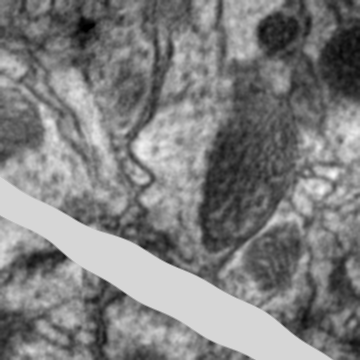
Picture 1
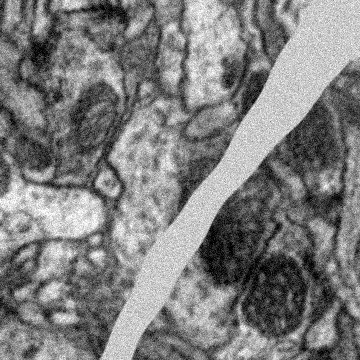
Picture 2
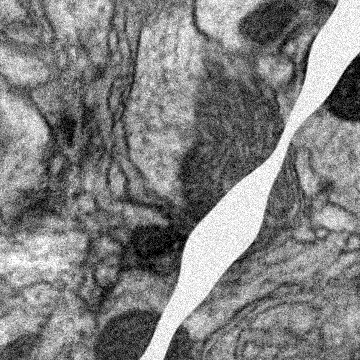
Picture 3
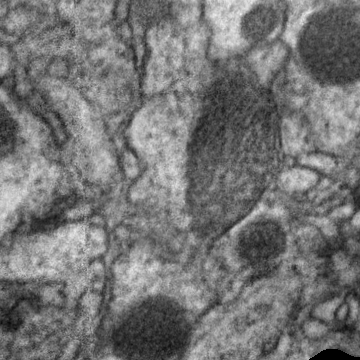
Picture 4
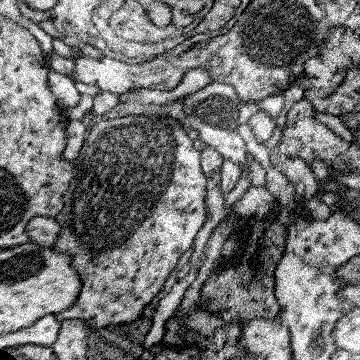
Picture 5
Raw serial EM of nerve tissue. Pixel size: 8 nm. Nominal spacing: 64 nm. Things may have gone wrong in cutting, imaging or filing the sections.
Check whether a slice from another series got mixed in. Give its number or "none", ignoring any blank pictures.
none

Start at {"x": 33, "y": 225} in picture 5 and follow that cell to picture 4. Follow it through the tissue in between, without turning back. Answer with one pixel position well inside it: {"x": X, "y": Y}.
{"x": 266, "y": 62}

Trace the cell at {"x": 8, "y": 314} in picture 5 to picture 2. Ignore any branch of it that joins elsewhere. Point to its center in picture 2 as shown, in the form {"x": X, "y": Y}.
{"x": 215, "y": 61}

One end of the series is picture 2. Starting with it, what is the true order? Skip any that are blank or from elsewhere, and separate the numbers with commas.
2, 1, 4, 3, 5

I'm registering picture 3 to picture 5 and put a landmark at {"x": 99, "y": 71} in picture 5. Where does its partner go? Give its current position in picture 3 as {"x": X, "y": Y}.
{"x": 316, "y": 258}

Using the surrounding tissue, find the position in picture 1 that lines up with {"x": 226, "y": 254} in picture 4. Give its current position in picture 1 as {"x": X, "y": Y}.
{"x": 239, "y": 266}

